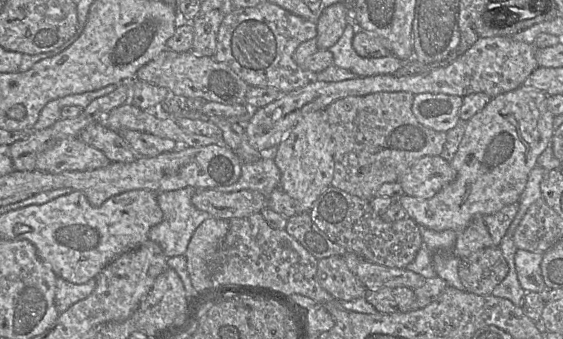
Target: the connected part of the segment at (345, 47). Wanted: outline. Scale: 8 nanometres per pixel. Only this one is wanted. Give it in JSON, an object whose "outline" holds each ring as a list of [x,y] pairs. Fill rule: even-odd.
{"outline":[[[350,19],[340,39],[328,49],[333,54],[335,66],[364,77],[382,74],[393,75],[405,64],[404,61],[393,55],[379,58],[361,57],[352,46],[353,38],[357,32],[356,23]]]}

